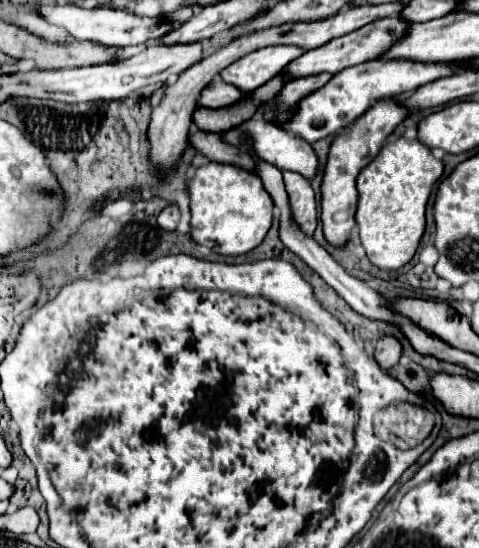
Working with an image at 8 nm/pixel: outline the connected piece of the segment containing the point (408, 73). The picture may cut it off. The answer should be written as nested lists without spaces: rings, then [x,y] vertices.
[[[392,58],[392,60],[374,60],[366,62],[362,66],[354,66],[350,70],[338,72],[326,86],[320,90],[314,90],[312,94],[304,96],[298,104],[294,114],[280,124],[286,132],[296,134],[298,138],[304,138],[306,142],[322,140],[330,134],[334,134],[340,128],[350,126],[372,102],[380,98],[390,98],[398,94],[412,94],[416,88],[434,82],[444,76],[458,74],[462,70],[462,60],[450,60],[450,62],[414,62],[406,58]]]

